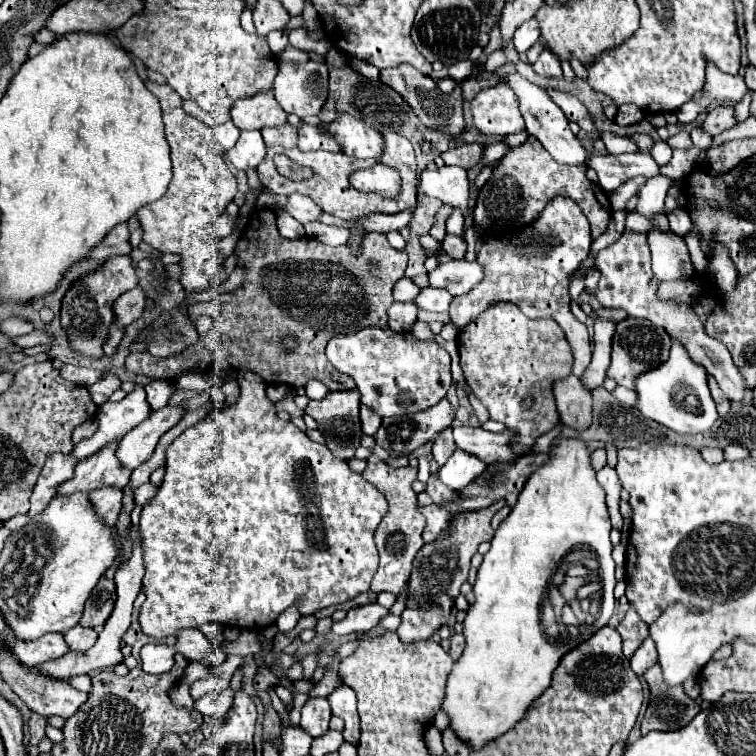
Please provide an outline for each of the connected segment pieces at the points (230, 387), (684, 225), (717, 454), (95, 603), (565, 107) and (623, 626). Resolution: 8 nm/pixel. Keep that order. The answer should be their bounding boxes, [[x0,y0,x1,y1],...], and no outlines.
[[222,380,240,404],[665,209,692,236],[702,448,724,464],[80,568,116,626],[548,90,594,132],[616,608,648,658]]

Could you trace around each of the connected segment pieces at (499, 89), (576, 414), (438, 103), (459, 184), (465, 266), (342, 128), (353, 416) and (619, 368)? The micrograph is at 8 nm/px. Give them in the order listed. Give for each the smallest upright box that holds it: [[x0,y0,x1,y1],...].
[[470,78,524,136],[554,376,592,432],[380,64,466,136],[418,166,469,214],[430,260,482,296],[324,114,384,160],[306,390,360,460],[608,318,670,388]]

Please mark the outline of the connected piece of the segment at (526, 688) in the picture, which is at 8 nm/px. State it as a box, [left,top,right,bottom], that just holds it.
[442,438,616,750]

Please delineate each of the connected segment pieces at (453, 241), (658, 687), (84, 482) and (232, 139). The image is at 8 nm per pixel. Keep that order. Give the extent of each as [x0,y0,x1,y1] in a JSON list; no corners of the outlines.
[[442,234,466,258],[640,666,700,734],[58,442,132,496],[214,122,240,150]]

